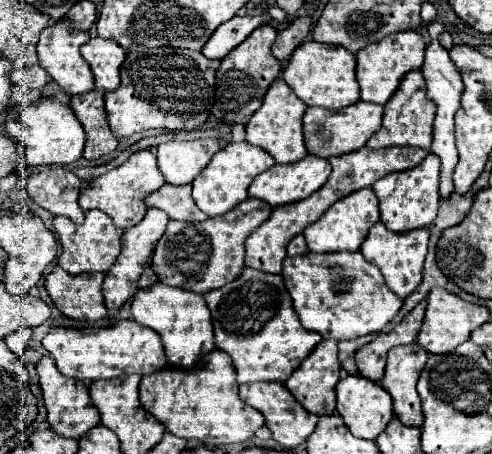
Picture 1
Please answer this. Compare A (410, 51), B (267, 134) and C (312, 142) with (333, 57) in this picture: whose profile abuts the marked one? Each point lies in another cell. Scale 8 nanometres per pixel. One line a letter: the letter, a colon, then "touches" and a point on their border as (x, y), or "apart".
A: touches (356, 77)
B: touches (294, 92)
C: touches (333, 109)

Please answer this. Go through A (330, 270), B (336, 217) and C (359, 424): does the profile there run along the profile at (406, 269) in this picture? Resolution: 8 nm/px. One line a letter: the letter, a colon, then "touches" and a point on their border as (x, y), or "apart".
A: touches (382, 275)
B: touches (368, 233)
C: apart

